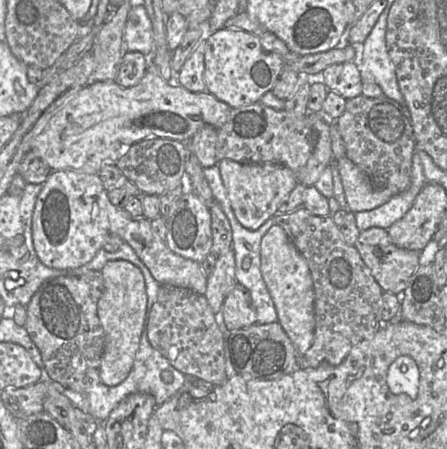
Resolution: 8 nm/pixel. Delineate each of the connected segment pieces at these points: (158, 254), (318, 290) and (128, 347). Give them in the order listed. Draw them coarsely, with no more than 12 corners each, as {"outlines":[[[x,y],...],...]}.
{"outlines":[[[52,171],[32,216],[49,268],[79,268],[111,236],[161,286],[205,294],[200,263],[114,206],[98,174]],[[331,216],[271,217],[306,260],[314,339],[337,366],[383,325],[384,293]],[[138,267],[101,270],[101,383],[129,375],[147,309]]]}

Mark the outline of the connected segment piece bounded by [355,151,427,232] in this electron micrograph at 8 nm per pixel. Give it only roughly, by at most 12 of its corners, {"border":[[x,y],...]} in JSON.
{"border":[[420,157],[411,183],[375,209],[355,213],[359,231],[387,230],[408,212],[426,183]]}

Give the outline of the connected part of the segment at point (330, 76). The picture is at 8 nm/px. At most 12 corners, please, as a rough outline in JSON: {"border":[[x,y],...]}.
{"border":[[354,62],[333,64],[323,83],[345,99],[361,95],[363,83]]}

